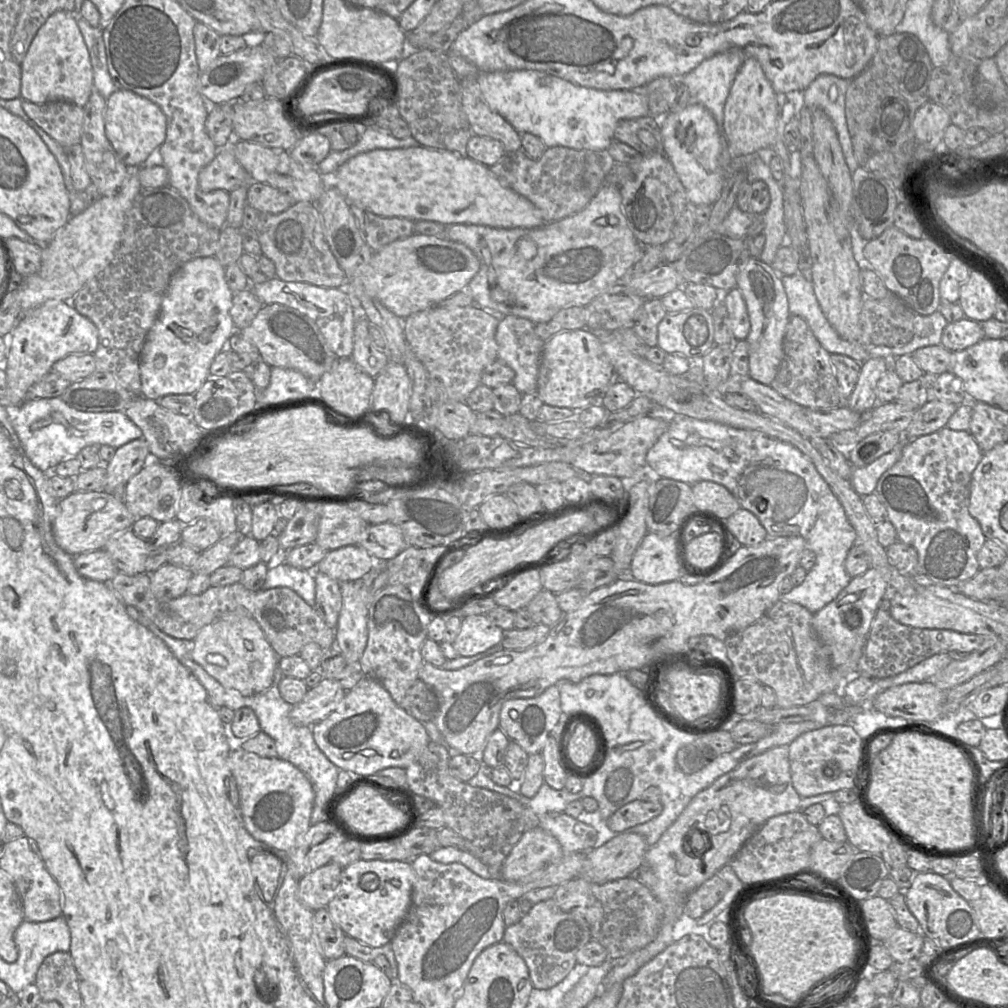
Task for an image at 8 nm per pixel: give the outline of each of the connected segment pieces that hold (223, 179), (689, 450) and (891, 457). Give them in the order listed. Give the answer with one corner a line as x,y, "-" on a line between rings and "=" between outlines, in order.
220,148
215,158
198,176
199,187
204,192
222,189
229,193
240,186
248,185
250,181
249,174
230,148
=
676,416
670,421
669,427
666,430
666,432
663,433
660,436
660,438
656,441
656,443
648,450
646,455
646,464
649,467
651,467
662,478
681,481
690,485
693,485
700,481
711,481
724,486
736,498
740,505
740,508
748,510
757,517
761,525
766,530
768,534
768,539
774,539
777,537
800,536
805,540
806,549
813,551
816,555
815,565
812,567
810,571
807,572
806,578
803,581
803,583
799,586
794,587
792,591
790,591
789,593
781,595
780,601
797,603
806,608
811,614
814,615
822,608
824,608
827,604
836,599
840,592
851,581
852,578
848,575
848,573
845,570
845,560
849,550
856,543
856,531
849,522
843,506
841,505
837,497
834,495
826,481
818,473
812,461
795,446
771,438
759,431
738,429
718,422
709,420
697,420
687,416
=
903,435
902,440
898,443
890,452
880,456
876,460
874,460
869,465
862,467
862,468
852,468
852,473
850,476
850,484
853,489
860,495
860,496
867,496
873,492
875,492
876,485
880,477
889,469
891,468
901,457
902,449
905,444

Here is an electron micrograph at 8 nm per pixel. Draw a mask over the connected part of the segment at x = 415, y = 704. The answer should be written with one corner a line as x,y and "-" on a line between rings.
418,679
407,690
399,706
418,721
427,723
428,721
434,721
439,703
435,692

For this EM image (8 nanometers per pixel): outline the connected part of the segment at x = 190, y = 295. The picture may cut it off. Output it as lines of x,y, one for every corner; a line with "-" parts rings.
214,256
195,258
175,271
141,351
139,372
142,397
159,400
169,394
195,394
200,389
210,377
209,368
214,357
226,349
228,339
236,331
229,313
233,295
225,280
225,267

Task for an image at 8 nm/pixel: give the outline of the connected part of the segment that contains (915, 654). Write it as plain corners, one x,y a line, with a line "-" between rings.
890,593
882,599
872,621
871,628
857,665
857,674
885,678
897,675
923,660
939,653
956,651
970,654
977,650
983,636
965,634
947,629
921,629
903,625
890,614

